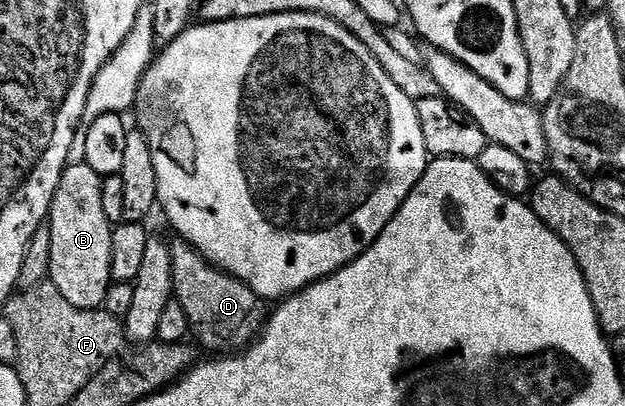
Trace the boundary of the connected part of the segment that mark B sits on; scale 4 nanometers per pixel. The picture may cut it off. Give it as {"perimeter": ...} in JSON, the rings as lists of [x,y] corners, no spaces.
{"perimeter":[[[70,163],[65,166],[59,179],[59,187],[53,196],[53,205],[49,209],[47,224],[51,231],[51,267],[48,280],[71,303],[71,307],[80,309],[102,308],[107,299],[107,291],[114,284],[111,275],[111,235],[114,226],[109,224],[107,215],[103,215],[103,191],[101,174],[96,173],[90,165]]]}

